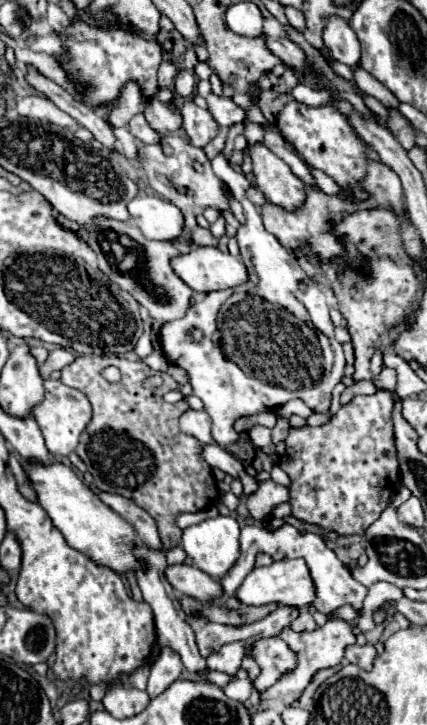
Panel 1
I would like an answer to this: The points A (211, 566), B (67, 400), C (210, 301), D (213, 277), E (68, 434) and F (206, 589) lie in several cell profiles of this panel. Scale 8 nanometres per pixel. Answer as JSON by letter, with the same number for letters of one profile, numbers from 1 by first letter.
{"A":1,"B":2,"C":3,"D":4,"E":2,"F":5}

